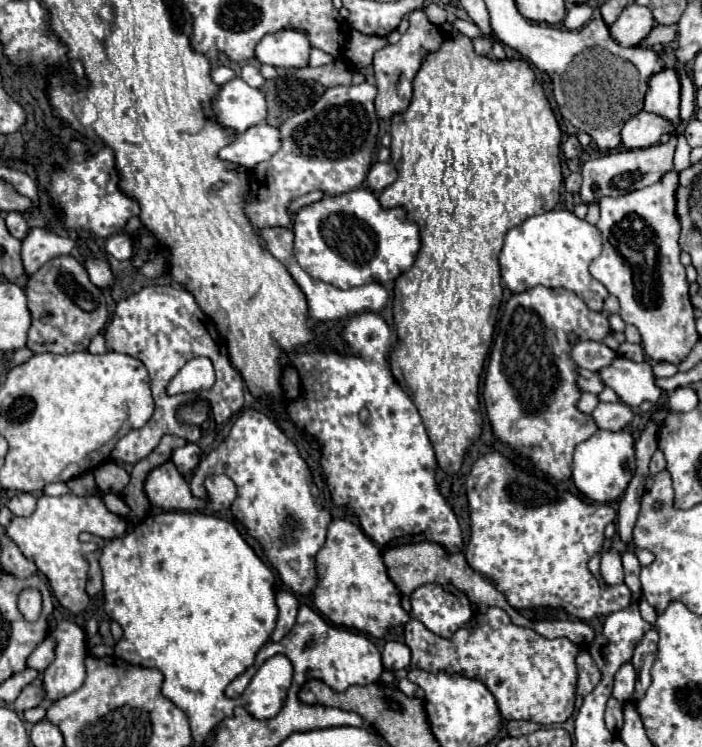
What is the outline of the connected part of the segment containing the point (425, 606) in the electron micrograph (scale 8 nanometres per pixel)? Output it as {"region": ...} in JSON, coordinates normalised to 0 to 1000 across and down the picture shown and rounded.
{"region":[[[605,782],[585,795],[585,822],[623,851],[642,854],[654,838],[671,830],[674,811],[665,795],[642,782]]]}

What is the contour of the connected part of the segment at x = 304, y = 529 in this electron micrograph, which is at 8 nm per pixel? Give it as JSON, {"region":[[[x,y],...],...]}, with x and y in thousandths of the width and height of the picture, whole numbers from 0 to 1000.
{"region":[[[349,549],[326,584],[281,624],[272,640],[278,664],[283,664],[283,640],[295,635],[321,635],[335,645],[338,669],[329,685],[338,699],[369,726],[380,752],[417,793],[443,795],[452,782],[449,742],[463,728],[472,688],[457,677],[454,656],[423,597],[377,554]]]}

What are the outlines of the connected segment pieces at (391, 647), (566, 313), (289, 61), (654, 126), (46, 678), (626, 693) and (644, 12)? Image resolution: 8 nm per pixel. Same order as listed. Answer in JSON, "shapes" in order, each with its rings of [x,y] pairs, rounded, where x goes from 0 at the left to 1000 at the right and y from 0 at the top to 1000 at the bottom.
{"shapes":[[[[566,857],[548,859],[543,876],[546,876],[546,892],[548,892],[551,897],[560,897],[560,900],[580,894],[583,886],[585,886],[585,873],[583,873],[583,867],[580,867],[574,859],[566,859]]],[[[762,383],[756,388],[731,394],[719,407],[717,423],[711,426],[711,439],[705,444],[705,455],[702,455],[702,466],[699,466],[699,477],[691,498],[691,519],[688,519],[694,560],[699,565],[699,573],[708,589],[719,600],[736,608],[748,608],[759,627],[765,627],[776,637],[796,645],[813,643],[819,597],[836,589],[850,576],[850,568],[842,560],[842,554],[830,554],[822,546],[828,522],[819,517],[822,490],[819,485],[813,485],[816,461],[811,458],[811,447],[819,447],[825,455],[859,458],[862,450],[870,447],[870,439],[859,418],[842,415],[828,399],[822,399],[811,388]]],[[[400,40],[380,46],[363,64],[363,78],[372,86],[392,91],[434,91],[443,59],[434,46],[420,40]]],[[[910,150],[905,158],[893,161],[887,174],[885,174],[885,193],[893,201],[902,198],[922,198],[939,190],[942,179],[956,174],[953,163],[939,158],[936,153],[925,153],[925,150]]],[[[84,830],[73,846],[73,854],[78,859],[78,884],[61,900],[61,921],[64,921],[64,932],[70,937],[84,937],[84,934],[107,926],[121,913],[118,884],[124,878],[124,859],[121,859],[118,843],[101,830]]],[[[890,886],[879,902],[876,902],[876,916],[873,916],[873,932],[890,942],[896,934],[899,934],[899,926],[902,926],[902,918],[905,918],[905,897],[899,892],[899,886]]],[[[896,5],[885,16],[885,21],[868,35],[868,40],[876,56],[890,64],[902,64],[910,62],[916,51],[922,51],[922,46],[930,40],[930,32],[933,27],[922,11],[910,5]]]]}

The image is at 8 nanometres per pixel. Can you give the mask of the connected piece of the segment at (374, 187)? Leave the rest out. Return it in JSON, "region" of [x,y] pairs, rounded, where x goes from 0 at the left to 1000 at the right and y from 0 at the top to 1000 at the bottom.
{"region":[[[534,217],[523,233],[523,252],[528,257],[543,257],[557,244],[563,244],[563,238],[566,238],[566,228],[560,225],[557,217]]]}

